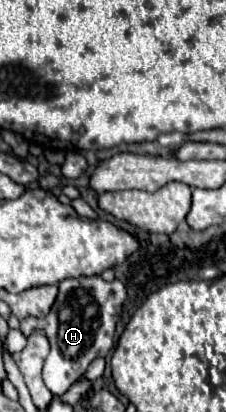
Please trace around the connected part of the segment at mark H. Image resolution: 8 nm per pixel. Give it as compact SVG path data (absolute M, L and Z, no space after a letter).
M99 275L93 277L77 277L61 281L61 295L45 317L25 317L21 321L21 331L27 335L29 331L41 329L47 333L51 351L47 357L47 367L43 371L43 379L47 389L53 395L63 395L69 387L83 379L89 363L97 357L105 357L113 347L115 323L121 315L123 301L127 297L127 289L119 279L103 281Z

